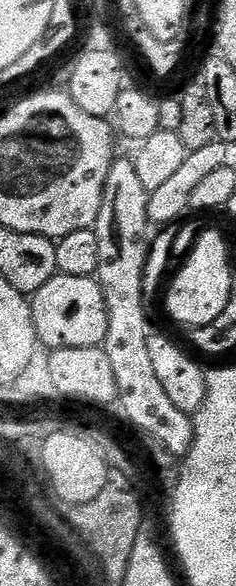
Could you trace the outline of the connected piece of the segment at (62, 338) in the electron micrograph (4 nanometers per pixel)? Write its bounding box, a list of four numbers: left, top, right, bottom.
[31,273,108,351]

